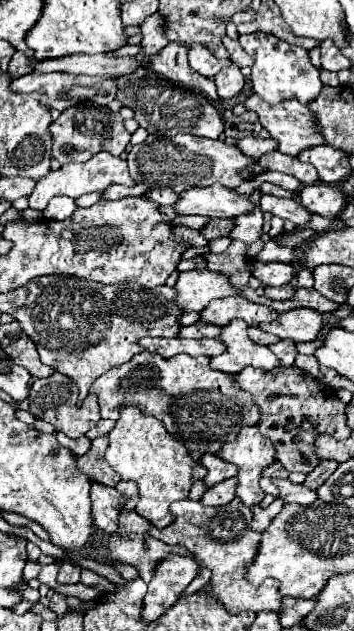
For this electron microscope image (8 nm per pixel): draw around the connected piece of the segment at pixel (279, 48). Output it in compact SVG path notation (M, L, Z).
M250 33L250 35L242 35L240 37L240 45L244 47L246 53L250 53L254 57L254 65L252 65L252 89L256 95L260 95L264 101L276 105L282 103L286 99L296 99L302 105L314 101L322 89L322 81L320 81L320 71L316 67L312 67L310 57L304 49L298 49L296 45L290 45L274 35L268 33Z

